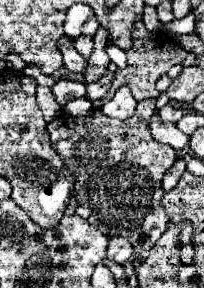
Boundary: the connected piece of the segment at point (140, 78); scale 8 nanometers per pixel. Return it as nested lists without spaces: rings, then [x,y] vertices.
[[[137,18],[137,20],[135,20],[135,26],[133,26],[133,46],[131,46],[131,50],[127,50],[125,54],[127,54],[127,68],[125,68],[125,70],[117,70],[117,72],[114,73],[115,79],[113,80],[111,88],[109,88],[109,94],[107,94],[107,98],[103,98],[103,100],[109,100],[121,86],[129,86],[131,92],[133,92],[133,96],[135,96],[137,100],[143,100],[143,98],[157,98],[157,96],[159,96],[159,92],[157,92],[157,88],[155,88],[157,80],[159,80],[171,66],[181,64],[181,62],[185,60],[185,56],[187,56],[187,50],[183,50],[179,44],[170,37],[165,37],[165,34],[162,32],[149,32],[149,30],[145,28],[145,24],[141,22],[141,18]]]

